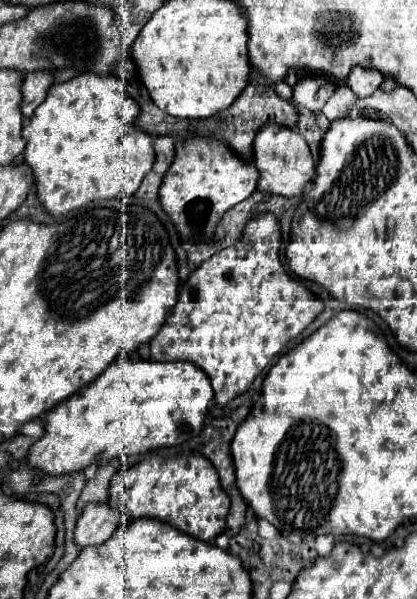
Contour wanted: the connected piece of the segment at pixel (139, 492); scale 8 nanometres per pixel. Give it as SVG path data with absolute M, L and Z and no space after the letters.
M150 455L128 471L116 473L110 483L108 505L128 519L158 519L204 543L214 541L226 527L230 499L224 493L216 469L202 455L162 457Z

